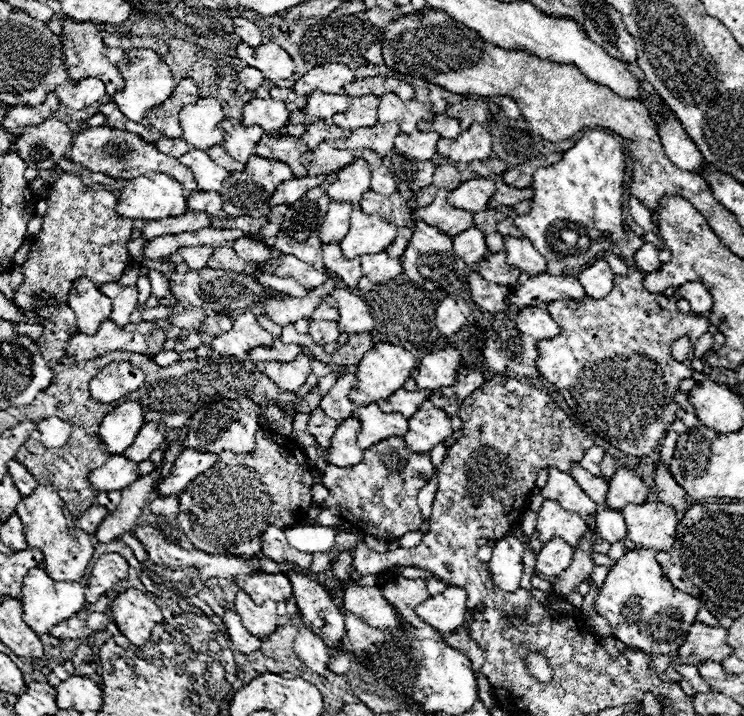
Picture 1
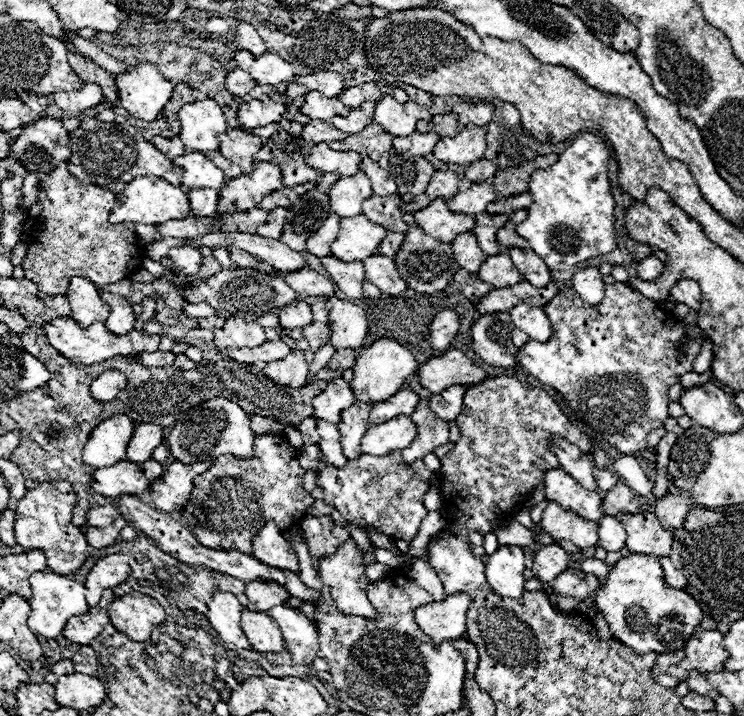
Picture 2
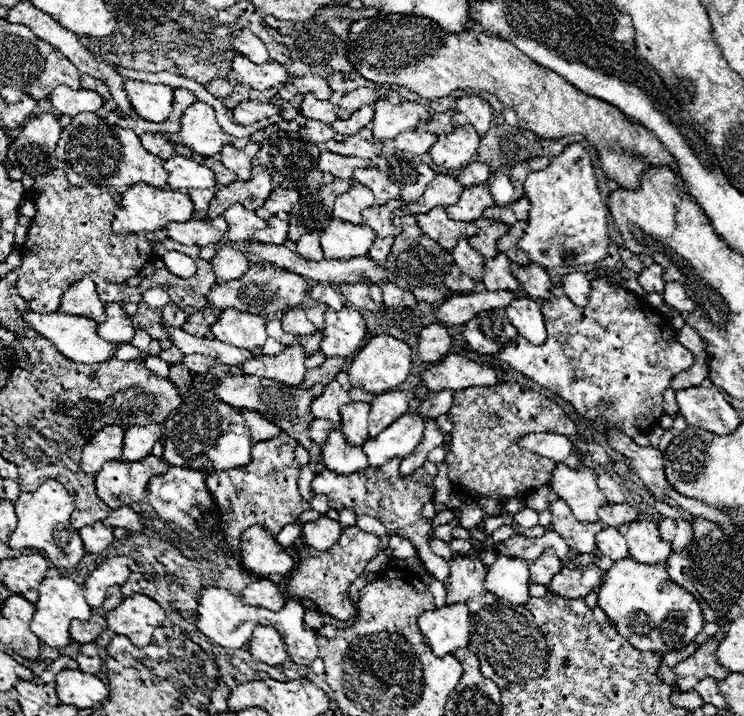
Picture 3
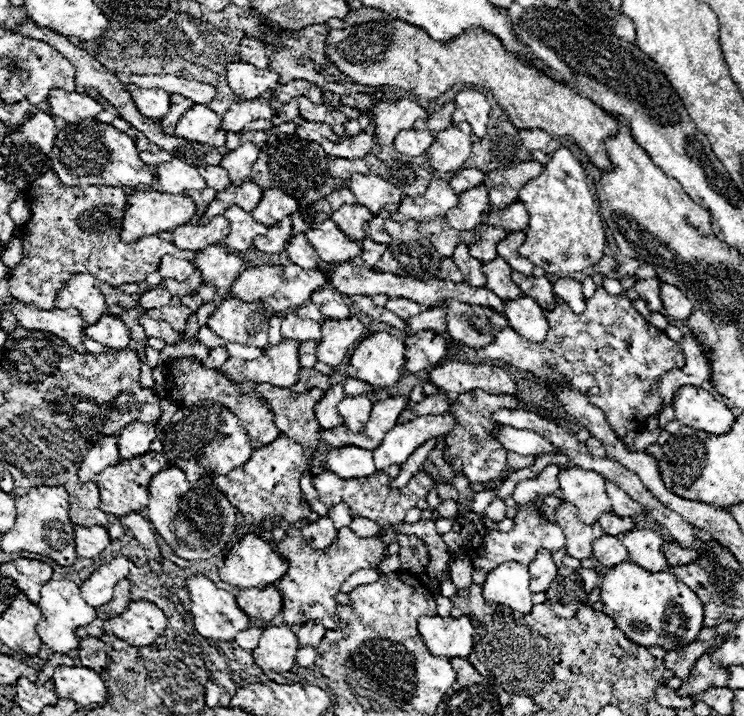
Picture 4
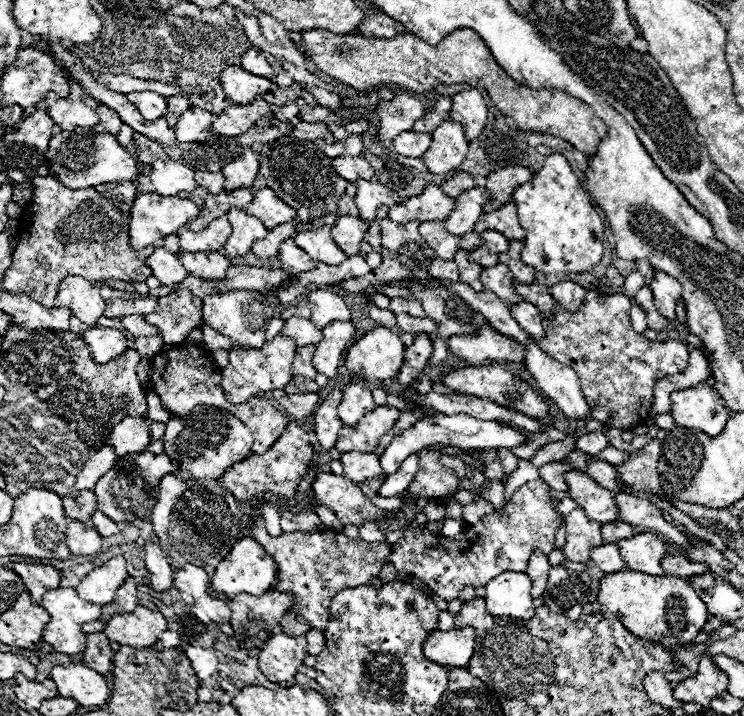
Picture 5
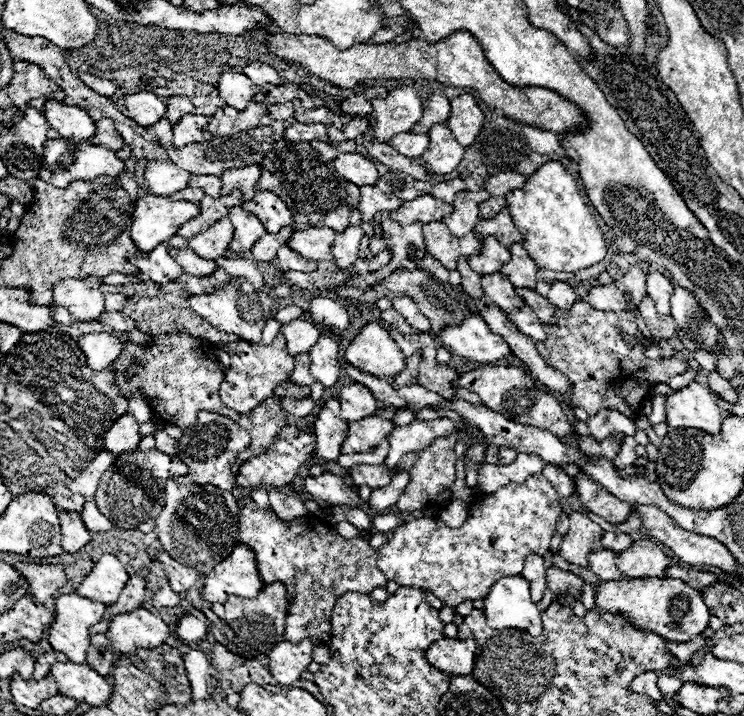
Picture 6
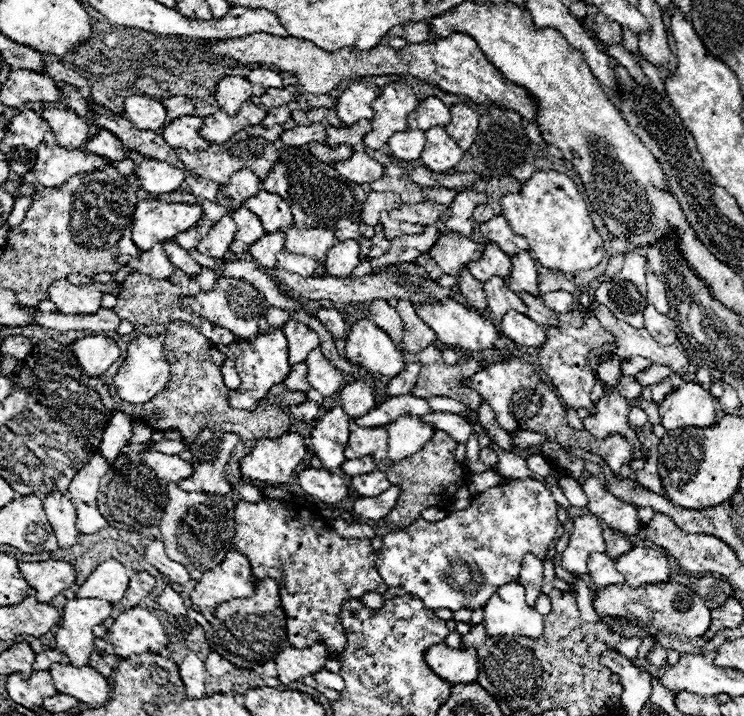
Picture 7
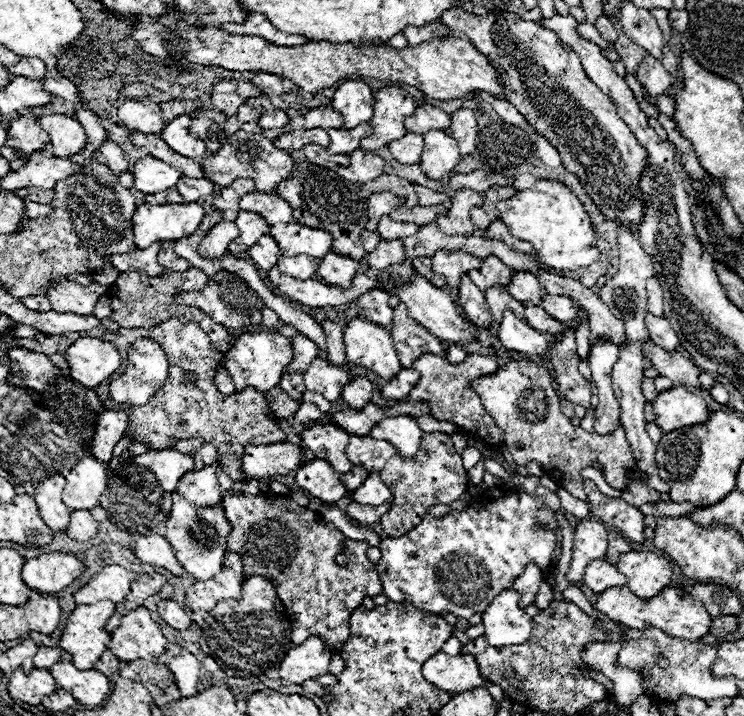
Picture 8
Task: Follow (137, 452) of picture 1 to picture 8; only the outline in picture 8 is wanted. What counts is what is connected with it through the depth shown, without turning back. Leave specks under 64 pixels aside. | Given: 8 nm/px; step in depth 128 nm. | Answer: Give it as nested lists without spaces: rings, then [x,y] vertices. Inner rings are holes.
[[[104,410],[100,422],[96,426],[92,456],[100,462],[108,462],[112,458],[114,446],[122,440],[128,430],[128,416],[122,410]]]

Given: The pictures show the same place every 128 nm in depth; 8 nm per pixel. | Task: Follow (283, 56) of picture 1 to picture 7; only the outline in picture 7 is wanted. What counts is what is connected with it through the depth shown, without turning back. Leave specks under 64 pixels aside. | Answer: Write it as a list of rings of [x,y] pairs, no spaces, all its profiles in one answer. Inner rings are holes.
[[[224,76],[216,86],[216,100],[226,114],[236,116],[250,96],[262,96],[264,92],[266,90],[260,84],[252,84],[242,76]]]

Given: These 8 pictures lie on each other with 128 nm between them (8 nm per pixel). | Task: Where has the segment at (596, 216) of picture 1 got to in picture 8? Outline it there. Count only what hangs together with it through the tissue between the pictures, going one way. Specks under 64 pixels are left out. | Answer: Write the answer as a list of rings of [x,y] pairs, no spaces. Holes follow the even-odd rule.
[[[540,178],[532,188],[520,190],[512,198],[496,202],[496,208],[500,212],[500,220],[504,220],[510,234],[530,242],[534,246],[534,256],[546,268],[578,270],[590,266],[600,256],[596,234],[582,202],[566,184],[558,180]]]

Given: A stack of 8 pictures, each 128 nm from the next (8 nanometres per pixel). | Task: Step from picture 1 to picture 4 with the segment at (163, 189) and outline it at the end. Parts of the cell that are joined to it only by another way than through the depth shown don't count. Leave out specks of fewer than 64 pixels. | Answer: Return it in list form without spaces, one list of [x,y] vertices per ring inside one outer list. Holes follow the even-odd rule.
[[[136,190],[128,196],[124,218],[122,218],[120,238],[124,242],[134,242],[142,236],[152,236],[152,234],[158,234],[158,232],[174,230],[176,226],[188,224],[194,214],[196,214],[196,206],[188,196],[162,194],[162,192],[156,192],[156,190]]]

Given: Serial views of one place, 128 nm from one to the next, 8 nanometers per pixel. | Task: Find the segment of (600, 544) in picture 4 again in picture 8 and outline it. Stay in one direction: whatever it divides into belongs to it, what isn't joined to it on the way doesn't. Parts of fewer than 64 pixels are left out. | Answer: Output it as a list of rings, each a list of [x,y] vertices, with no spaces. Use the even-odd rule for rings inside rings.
[[[602,558],[602,560],[592,560],[588,564],[588,570],[584,574],[584,584],[596,594],[600,594],[612,586],[626,586],[626,576],[620,574],[614,564]]]

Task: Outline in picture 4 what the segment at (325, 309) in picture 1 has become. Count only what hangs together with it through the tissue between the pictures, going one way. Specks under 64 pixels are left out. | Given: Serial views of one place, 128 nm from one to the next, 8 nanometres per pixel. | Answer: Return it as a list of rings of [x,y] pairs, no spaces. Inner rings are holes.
[[[308,302],[308,304],[304,304],[304,306],[300,306],[298,310],[296,310],[296,314],[298,316],[302,316],[302,318],[312,318],[312,320],[316,320],[316,322],[324,322],[324,316],[322,316],[322,312],[312,304],[312,302]]]

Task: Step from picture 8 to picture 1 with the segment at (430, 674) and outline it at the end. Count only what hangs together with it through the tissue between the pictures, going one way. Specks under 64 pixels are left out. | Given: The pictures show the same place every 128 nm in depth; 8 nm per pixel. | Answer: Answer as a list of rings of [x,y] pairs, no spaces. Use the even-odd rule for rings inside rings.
[[[446,586],[442,594],[430,596],[416,606],[416,614],[426,620],[438,632],[452,632],[464,624],[466,614],[466,592],[458,586]]]

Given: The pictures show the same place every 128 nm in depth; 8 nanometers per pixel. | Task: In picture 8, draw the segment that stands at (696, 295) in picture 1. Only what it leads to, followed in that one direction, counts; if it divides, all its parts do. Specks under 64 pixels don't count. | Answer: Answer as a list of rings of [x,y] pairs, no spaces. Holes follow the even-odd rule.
[[[652,276],[652,278],[648,278],[646,288],[648,288],[648,312],[652,312],[652,314],[662,314],[662,302],[664,302],[662,286],[660,286],[658,280]]]

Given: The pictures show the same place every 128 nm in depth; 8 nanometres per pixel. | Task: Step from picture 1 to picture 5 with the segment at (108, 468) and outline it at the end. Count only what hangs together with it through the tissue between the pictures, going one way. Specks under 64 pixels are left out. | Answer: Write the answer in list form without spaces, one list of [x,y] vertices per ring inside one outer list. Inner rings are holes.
[[[138,452],[138,454],[128,454],[116,460],[116,466],[112,466],[94,486],[96,494],[96,508],[102,514],[108,514],[114,522],[134,522],[136,518],[148,520],[150,510],[156,504],[156,486],[160,478],[168,472],[176,472],[180,464],[166,456],[166,454],[152,454],[152,452]]]

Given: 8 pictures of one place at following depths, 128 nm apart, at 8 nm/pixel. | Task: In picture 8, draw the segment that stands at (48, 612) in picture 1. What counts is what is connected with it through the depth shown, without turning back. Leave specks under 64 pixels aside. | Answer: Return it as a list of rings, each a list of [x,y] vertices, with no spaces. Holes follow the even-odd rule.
[[[100,600],[96,604],[76,604],[58,642],[64,652],[72,654],[72,664],[76,668],[92,668],[106,650],[110,634],[104,630],[104,624],[112,614],[114,604],[110,600]]]

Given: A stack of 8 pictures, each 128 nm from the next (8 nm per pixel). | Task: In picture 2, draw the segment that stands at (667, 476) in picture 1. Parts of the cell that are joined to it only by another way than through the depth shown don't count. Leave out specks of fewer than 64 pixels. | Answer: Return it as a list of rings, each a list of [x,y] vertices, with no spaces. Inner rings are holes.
[[[668,492],[664,498],[656,500],[656,516],[664,528],[678,530],[684,524],[684,518],[690,512],[690,508],[692,508],[690,496],[682,492],[676,494]]]

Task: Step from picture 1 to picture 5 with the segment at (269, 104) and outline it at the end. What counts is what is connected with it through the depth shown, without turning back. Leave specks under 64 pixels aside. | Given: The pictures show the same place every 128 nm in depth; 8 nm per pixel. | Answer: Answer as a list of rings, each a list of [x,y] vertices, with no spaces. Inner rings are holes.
[[[256,100],[248,106],[232,104],[212,122],[210,130],[222,136],[238,136],[250,130],[256,124],[256,120],[262,116],[272,116],[270,106],[264,100]]]

